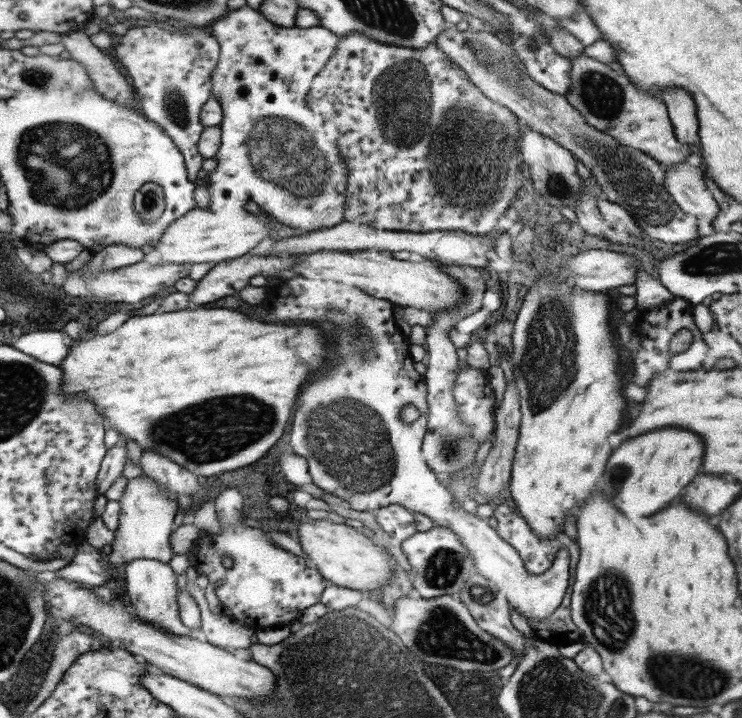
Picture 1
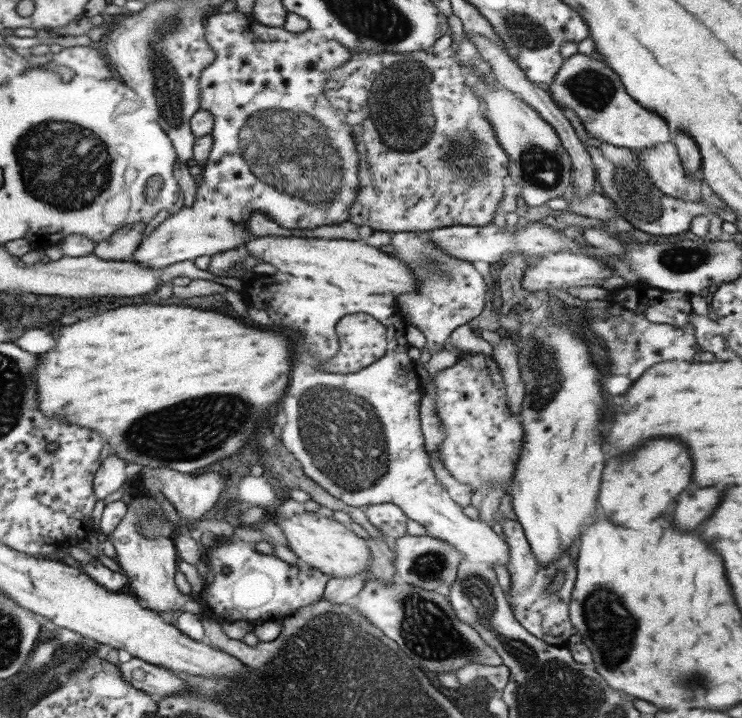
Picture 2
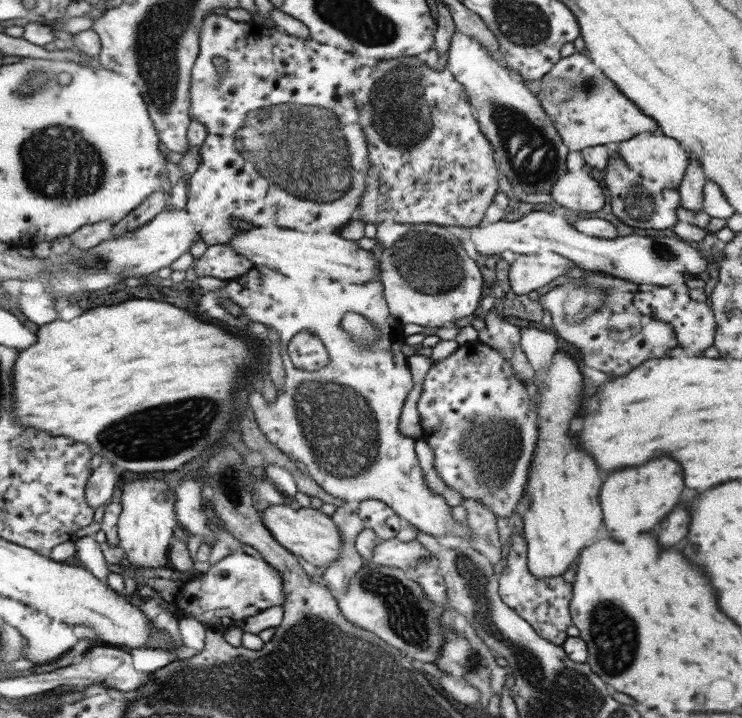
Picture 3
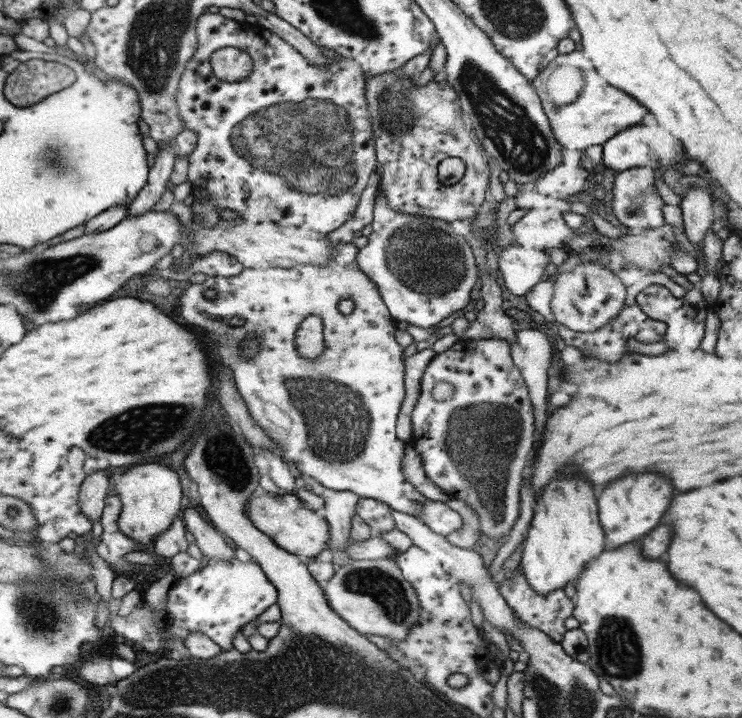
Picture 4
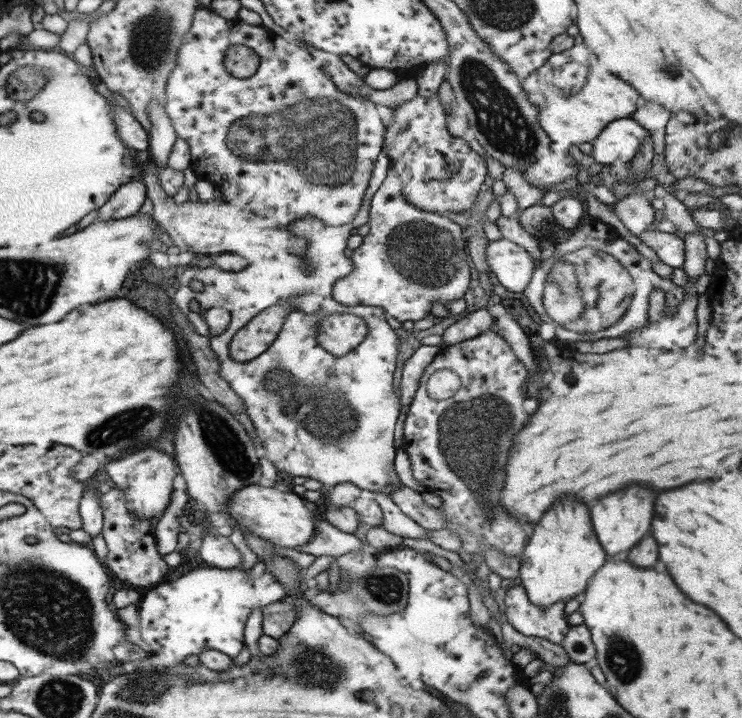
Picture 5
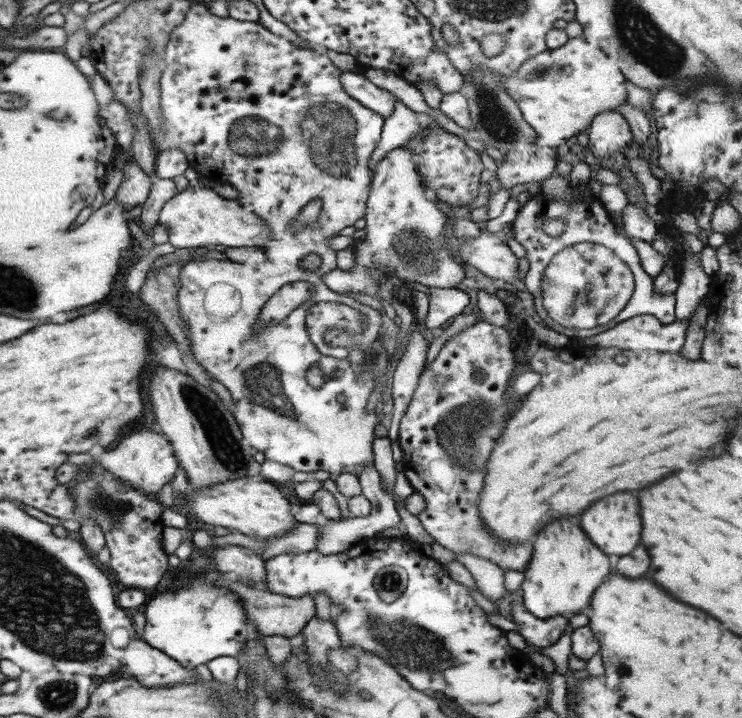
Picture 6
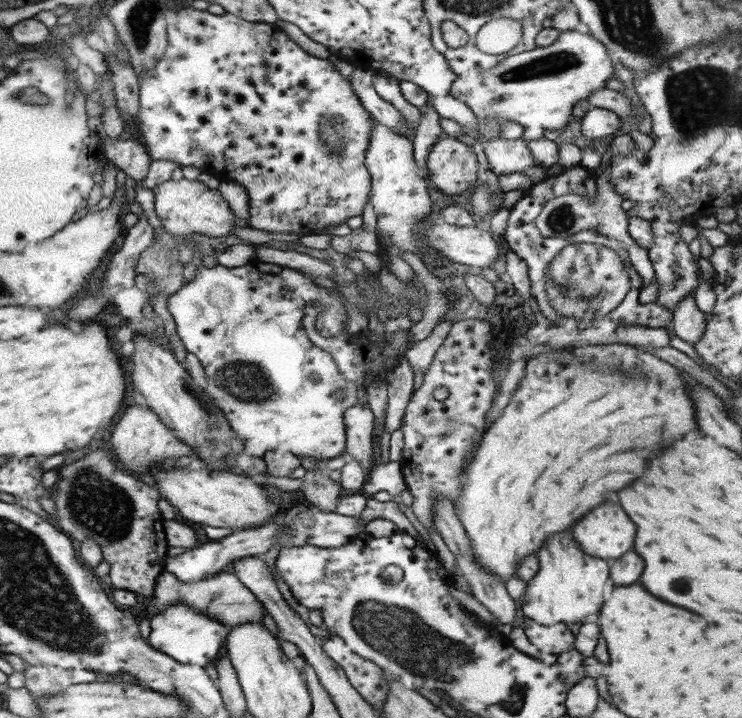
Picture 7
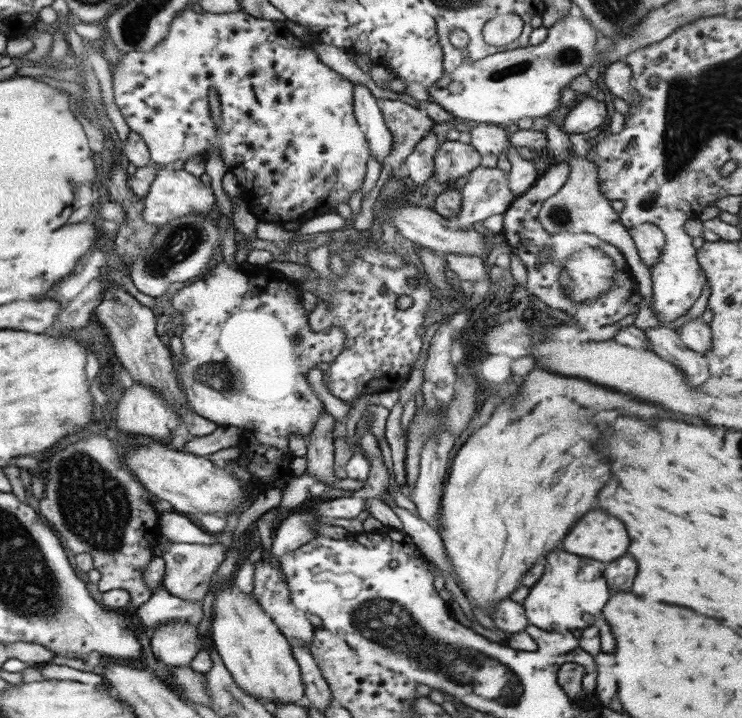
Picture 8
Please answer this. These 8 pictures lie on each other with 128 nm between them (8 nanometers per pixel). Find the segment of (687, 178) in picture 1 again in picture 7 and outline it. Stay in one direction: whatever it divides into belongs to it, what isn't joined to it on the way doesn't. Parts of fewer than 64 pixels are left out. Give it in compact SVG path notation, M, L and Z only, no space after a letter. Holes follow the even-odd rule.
M590 106L585 116L580 120L579 124L581 125L581 135L589 139L591 143L594 143L594 140L604 140L607 136L612 136L610 137L610 139L612 139L613 134L619 134L618 128L621 122L611 109Z

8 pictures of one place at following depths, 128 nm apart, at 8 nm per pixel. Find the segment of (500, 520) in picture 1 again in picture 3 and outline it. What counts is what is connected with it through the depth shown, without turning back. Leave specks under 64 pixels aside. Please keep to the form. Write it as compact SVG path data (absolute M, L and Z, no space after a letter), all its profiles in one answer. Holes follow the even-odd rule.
M512 542L510 545L505 558L506 565L498 576L499 597L517 616L523 617L539 638L560 646L567 638L567 627L572 624L568 614L568 605L572 598L571 583L565 583L561 575L535 578L526 567L525 546L513 546Z

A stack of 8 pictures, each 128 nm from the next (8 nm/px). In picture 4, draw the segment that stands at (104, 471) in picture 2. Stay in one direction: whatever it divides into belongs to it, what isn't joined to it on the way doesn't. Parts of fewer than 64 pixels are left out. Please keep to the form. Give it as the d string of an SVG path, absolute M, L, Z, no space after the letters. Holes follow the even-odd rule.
M102 471L87 475L78 490L80 511L93 523L100 520L109 482Z

